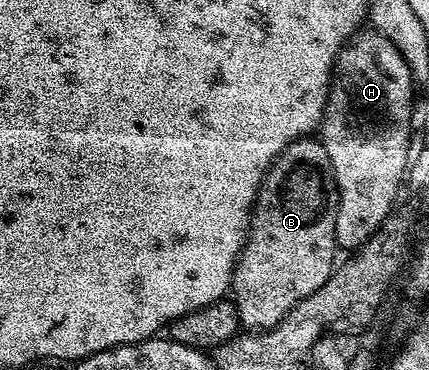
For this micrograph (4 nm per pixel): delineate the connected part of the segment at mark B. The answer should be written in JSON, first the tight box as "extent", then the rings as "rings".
{"extent":[232,137,338,332],"rings":[[[317,137],[298,138],[266,170],[254,209],[250,211],[250,228],[246,231],[246,243],[234,266],[232,301],[238,309],[238,321],[247,331],[265,332],[279,326],[288,312],[300,300],[311,298],[336,269],[334,250],[336,243],[336,214],[338,212],[338,186],[330,170],[328,152]]]}

